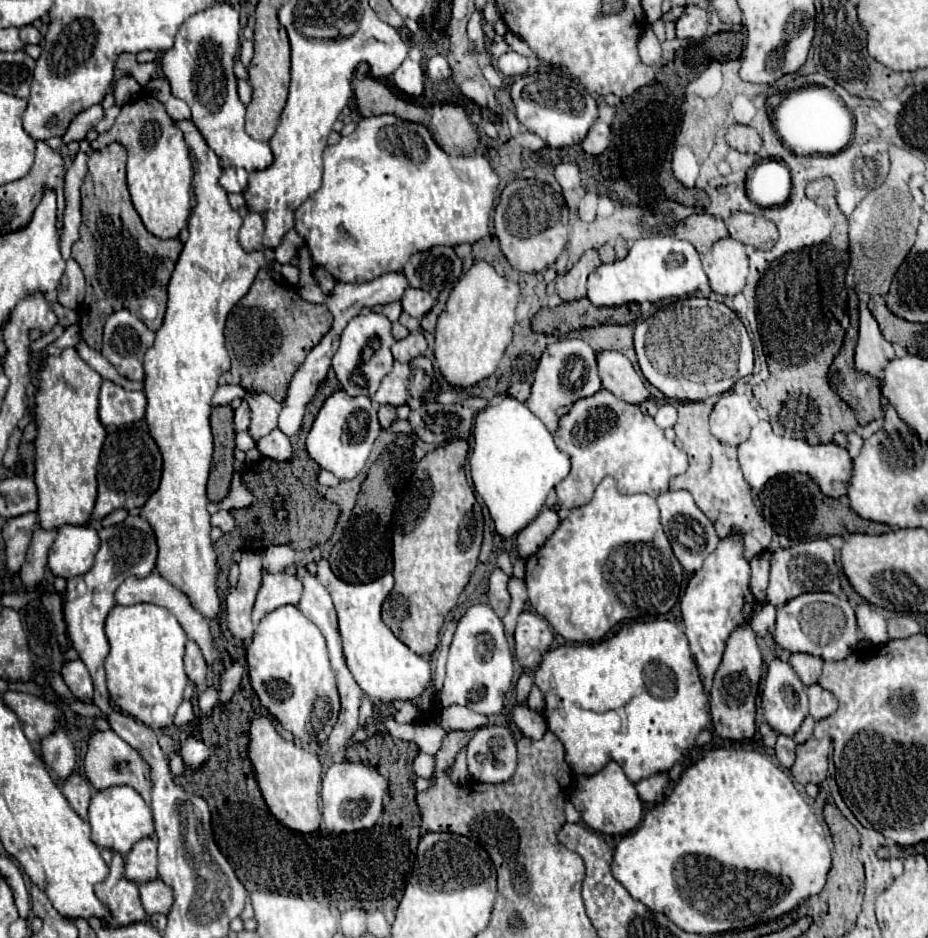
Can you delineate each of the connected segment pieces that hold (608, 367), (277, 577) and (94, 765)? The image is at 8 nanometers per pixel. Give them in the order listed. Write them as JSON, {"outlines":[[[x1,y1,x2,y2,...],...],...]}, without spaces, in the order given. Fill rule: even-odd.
{"outlines":[[[602,351,598,353,598,371,602,379,602,387,614,393,618,399,626,403,640,405,650,399,650,391,642,379,642,375,632,367,630,359,618,351]],[[264,573,262,587,256,597,256,605,252,611,252,621,260,623,264,615,282,607,282,605,298,605,302,595,302,581,290,573]],[[96,731,90,741,88,741,88,749,84,755,84,775,88,777,88,781,92,783,94,789,108,789,114,785,130,785,134,787,146,803,150,803,150,789,152,789,152,781,150,781,150,767,148,763,140,757,140,753,130,747,124,739,120,739,114,731]]]}

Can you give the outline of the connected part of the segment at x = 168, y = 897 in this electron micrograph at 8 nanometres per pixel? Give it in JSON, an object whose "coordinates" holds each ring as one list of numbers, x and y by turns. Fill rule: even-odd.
{"coordinates":[[154,879,154,881,146,881,140,883,140,897,142,897,142,905,144,911,148,915,154,913,168,913,170,905,172,905,172,889,162,881,162,879]]}

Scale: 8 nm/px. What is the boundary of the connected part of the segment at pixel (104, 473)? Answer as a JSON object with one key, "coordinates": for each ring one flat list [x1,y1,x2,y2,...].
{"coordinates":[[142,425,128,427,108,427,108,435,102,447,98,463,98,499,92,511,92,519,98,521,112,513,114,509,134,509,142,507,148,497,156,491,160,483,162,457,158,445,150,437,148,429]]}

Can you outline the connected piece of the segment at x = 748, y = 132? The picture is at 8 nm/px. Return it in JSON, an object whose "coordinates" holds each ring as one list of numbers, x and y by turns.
{"coordinates":[[746,125,728,127,726,141,732,149,744,151,744,153,756,153,756,151,760,151,760,145,762,145,758,131,752,127,746,127]]}

